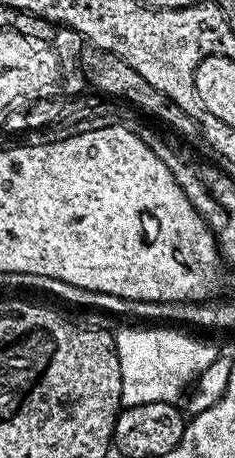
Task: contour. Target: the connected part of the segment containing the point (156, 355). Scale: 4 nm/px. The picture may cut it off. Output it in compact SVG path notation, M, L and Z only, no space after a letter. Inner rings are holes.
M127 326L114 333L121 362L121 405L141 406L145 402L175 402L183 387L194 385L209 366L213 366L217 349L207 340L186 336L186 331L171 326Z

